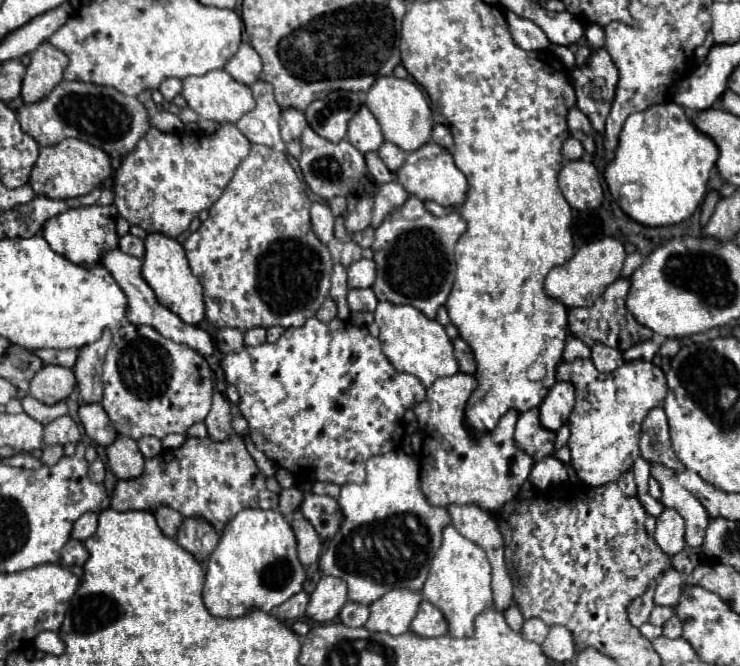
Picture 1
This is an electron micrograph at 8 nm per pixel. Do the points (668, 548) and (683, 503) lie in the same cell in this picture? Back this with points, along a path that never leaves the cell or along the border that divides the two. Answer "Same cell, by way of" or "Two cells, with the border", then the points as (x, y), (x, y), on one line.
Two cells, with the border (664, 507), (674, 508), (683, 517), (685, 525), (684, 537), (686, 547)

